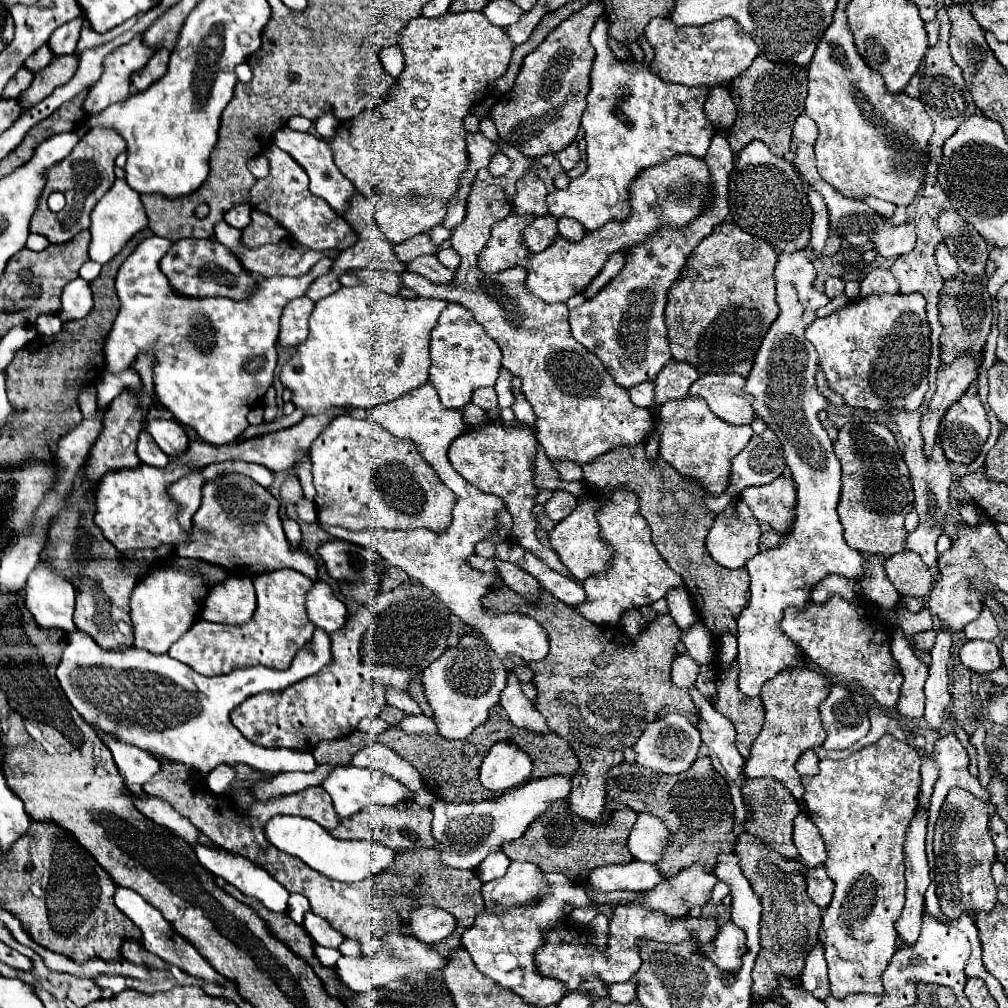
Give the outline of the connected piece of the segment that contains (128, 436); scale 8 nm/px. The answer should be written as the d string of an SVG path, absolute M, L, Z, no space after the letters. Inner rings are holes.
M138 355L132 363L132 369L136 369L136 373L140 373L142 385L144 385L144 397L132 397L132 393L122 393L120 397L116 397L110 405L108 411L104 415L102 421L102 431L90 451L90 459L88 465L84 469L84 477L88 479L90 487L94 487L100 477L108 471L116 471L116 469L132 469L138 467L140 459L136 457L136 441L144 423L144 415L146 411L152 407L152 393L154 393L154 379L152 379L152 369L154 369L154 357L152 355Z

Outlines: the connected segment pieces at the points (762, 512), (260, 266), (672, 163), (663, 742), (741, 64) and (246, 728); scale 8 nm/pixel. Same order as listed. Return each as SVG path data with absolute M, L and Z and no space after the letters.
M778 477L772 483L748 487L740 493L740 499L752 509L752 515L760 523L768 523L782 535L792 531L796 519L796 489L792 479Z
M220 221L216 223L214 227L214 237L226 245L238 259L240 263L250 271L250 273L256 273L256 275L262 275L262 277L274 277L274 275L290 275L290 277L302 277L304 273L308 273L322 257L330 257L334 259L338 255L336 249L332 251L314 251L314 249L308 249L304 245L300 245L296 239L292 237L286 237L284 241L276 243L276 245L262 245L262 247L256 247L256 249L248 249L240 243L240 231L230 227L226 221Z
M676 155L666 163L652 165L640 171L630 185L630 217L624 221L608 221L604 227L586 231L584 239L568 241L556 237L554 243L542 253L530 253L526 265L526 289L544 299L546 303L566 301L576 293L582 293L588 283L602 271L606 259L612 253L626 253L640 245L660 227L686 227L704 213L704 207L712 201L712 179L704 159L692 155Z
M670 713L666 717L658 717L656 721L648 723L632 749L636 753L636 763L644 767L650 767L658 773L682 773L690 769L690 765L698 757L700 743L702 743L700 733L690 723L690 719L680 713Z
M654 17L644 35L656 53L650 63L652 71L670 83L682 83L686 87L724 85L746 71L758 55L758 45L730 17L698 27L676 27L668 17Z
M402 583L392 591L380 593L376 603L360 607L356 615L348 617L348 625L340 633L332 633L332 665L316 677L306 677L284 691L266 691L248 697L232 713L232 725L252 743L262 747L288 747L308 751L320 741L338 739L358 729L364 717L378 717L386 705L384 691L388 687L396 691L408 691L414 677L420 677L426 665L438 659L446 651L446 639L450 635L450 609L426 587Z

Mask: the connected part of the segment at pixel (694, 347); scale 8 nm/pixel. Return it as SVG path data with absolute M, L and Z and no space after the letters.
M724 221L716 225L714 233L704 237L698 243L698 247L694 247L694 251L688 255L686 267L682 269L680 277L674 281L672 289L668 291L666 327L668 327L670 347L674 347L672 357L680 355L678 345L688 347L688 359L682 357L682 361L692 363L700 375L738 373L746 377L752 369L754 355L764 333L778 317L778 305L774 299L774 267L776 267L776 251L772 249L770 243L744 233L732 221Z

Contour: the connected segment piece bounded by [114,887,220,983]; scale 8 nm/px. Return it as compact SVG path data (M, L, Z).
M118 887L116 893L114 893L114 903L116 903L116 907L118 907L130 921L134 921L136 927L140 927L140 931L142 931L142 945L144 945L146 951L150 951L150 953L162 957L162 959L164 959L166 963L170 963L170 965L180 967L180 969L182 969L184 973L188 973L188 975L200 977L200 979L204 979L204 981L208 981L208 983L220 981L220 975L218 975L218 973L210 967L210 963L192 947L192 943L184 941L184 937L180 937L180 935L170 927L170 923L162 917L162 913L160 913L156 907L152 907L148 901L144 901L142 895L138 895L138 893L132 891L132 889Z

